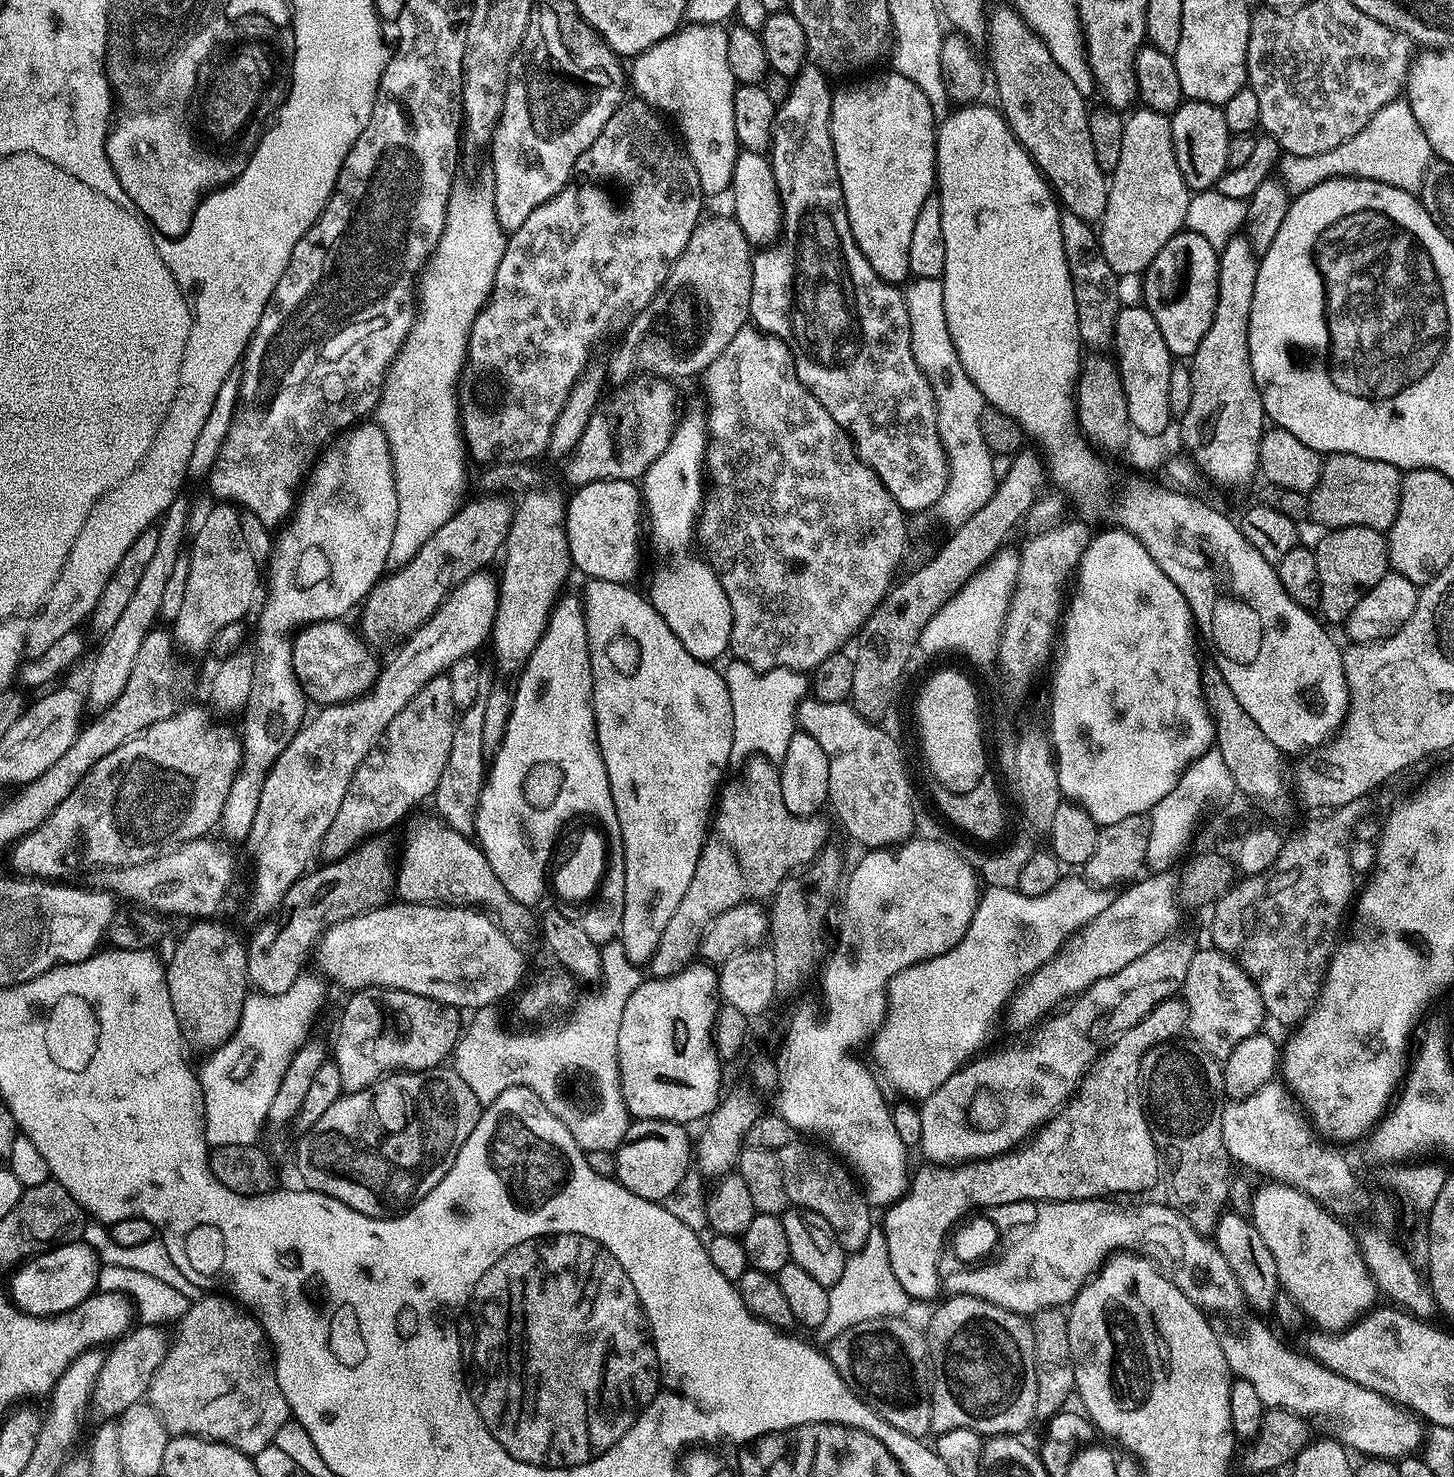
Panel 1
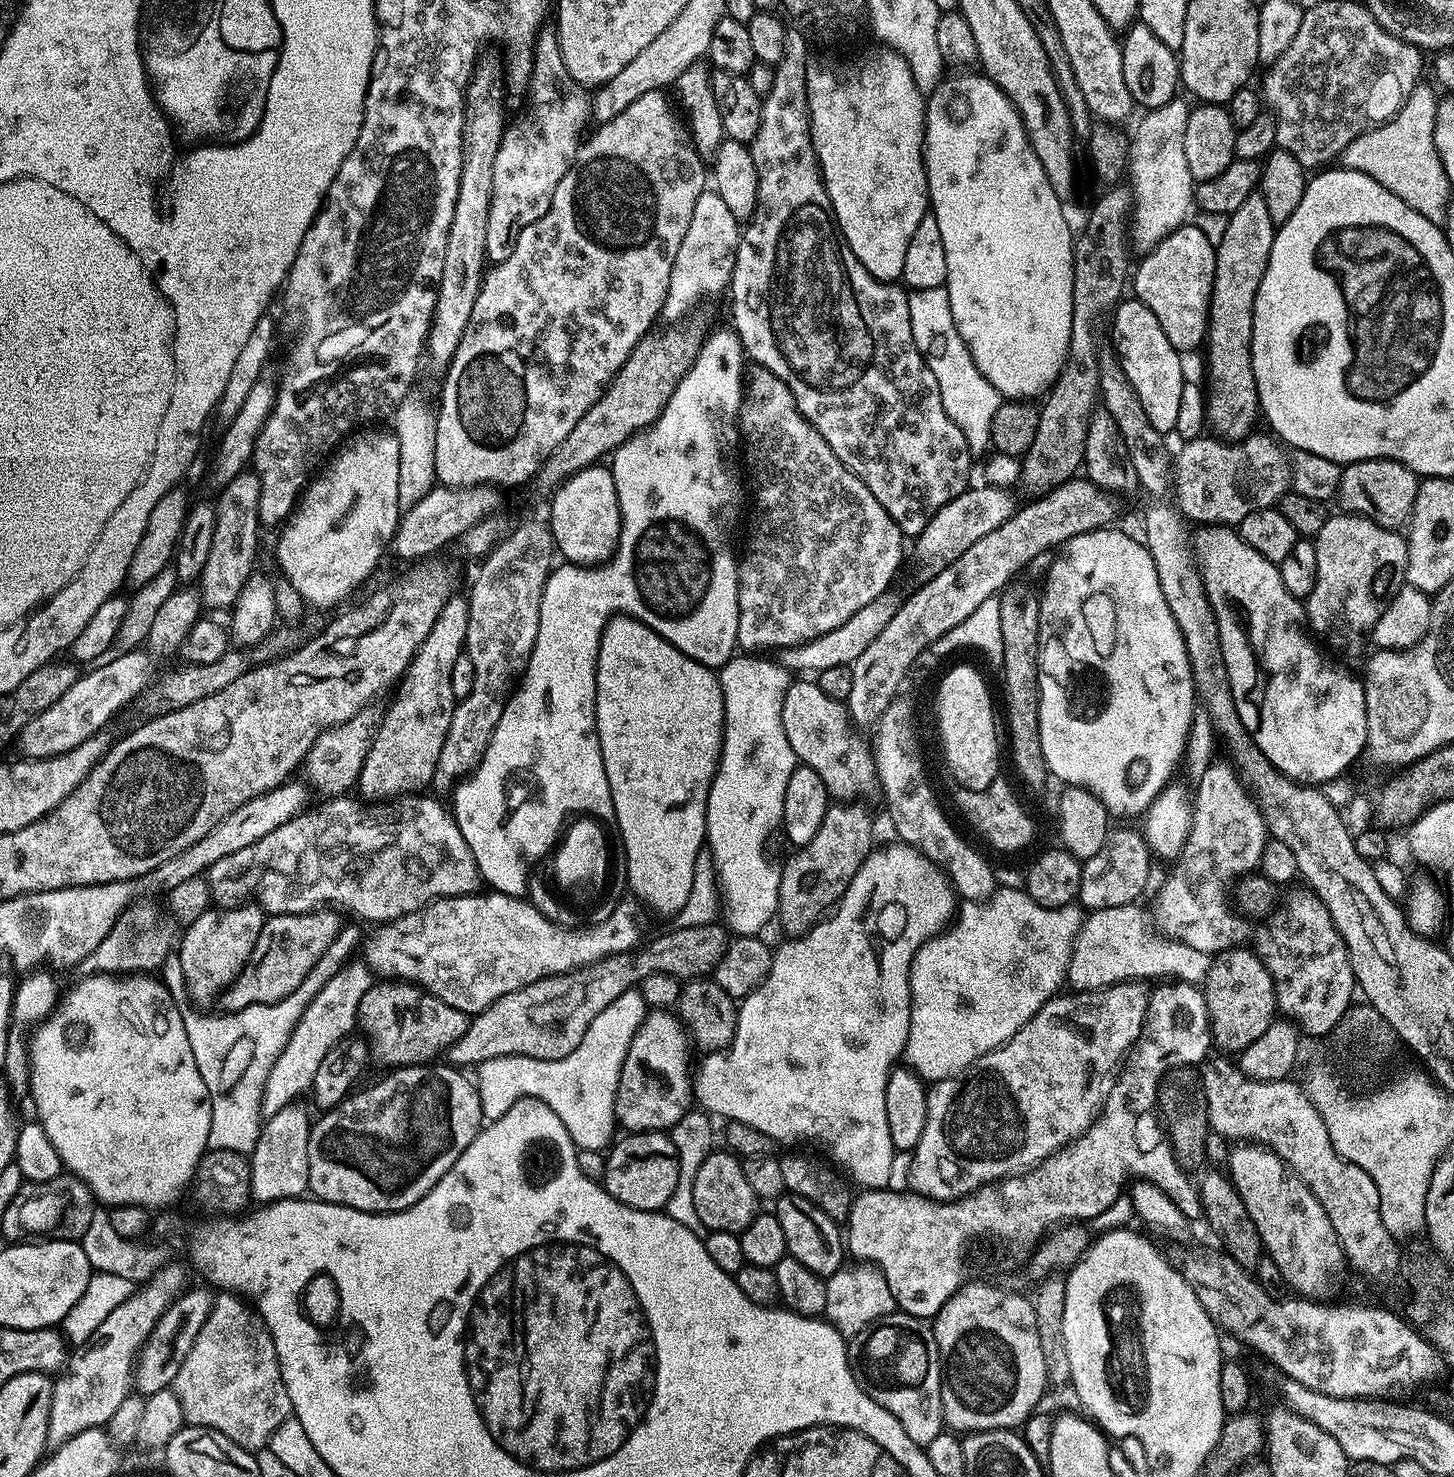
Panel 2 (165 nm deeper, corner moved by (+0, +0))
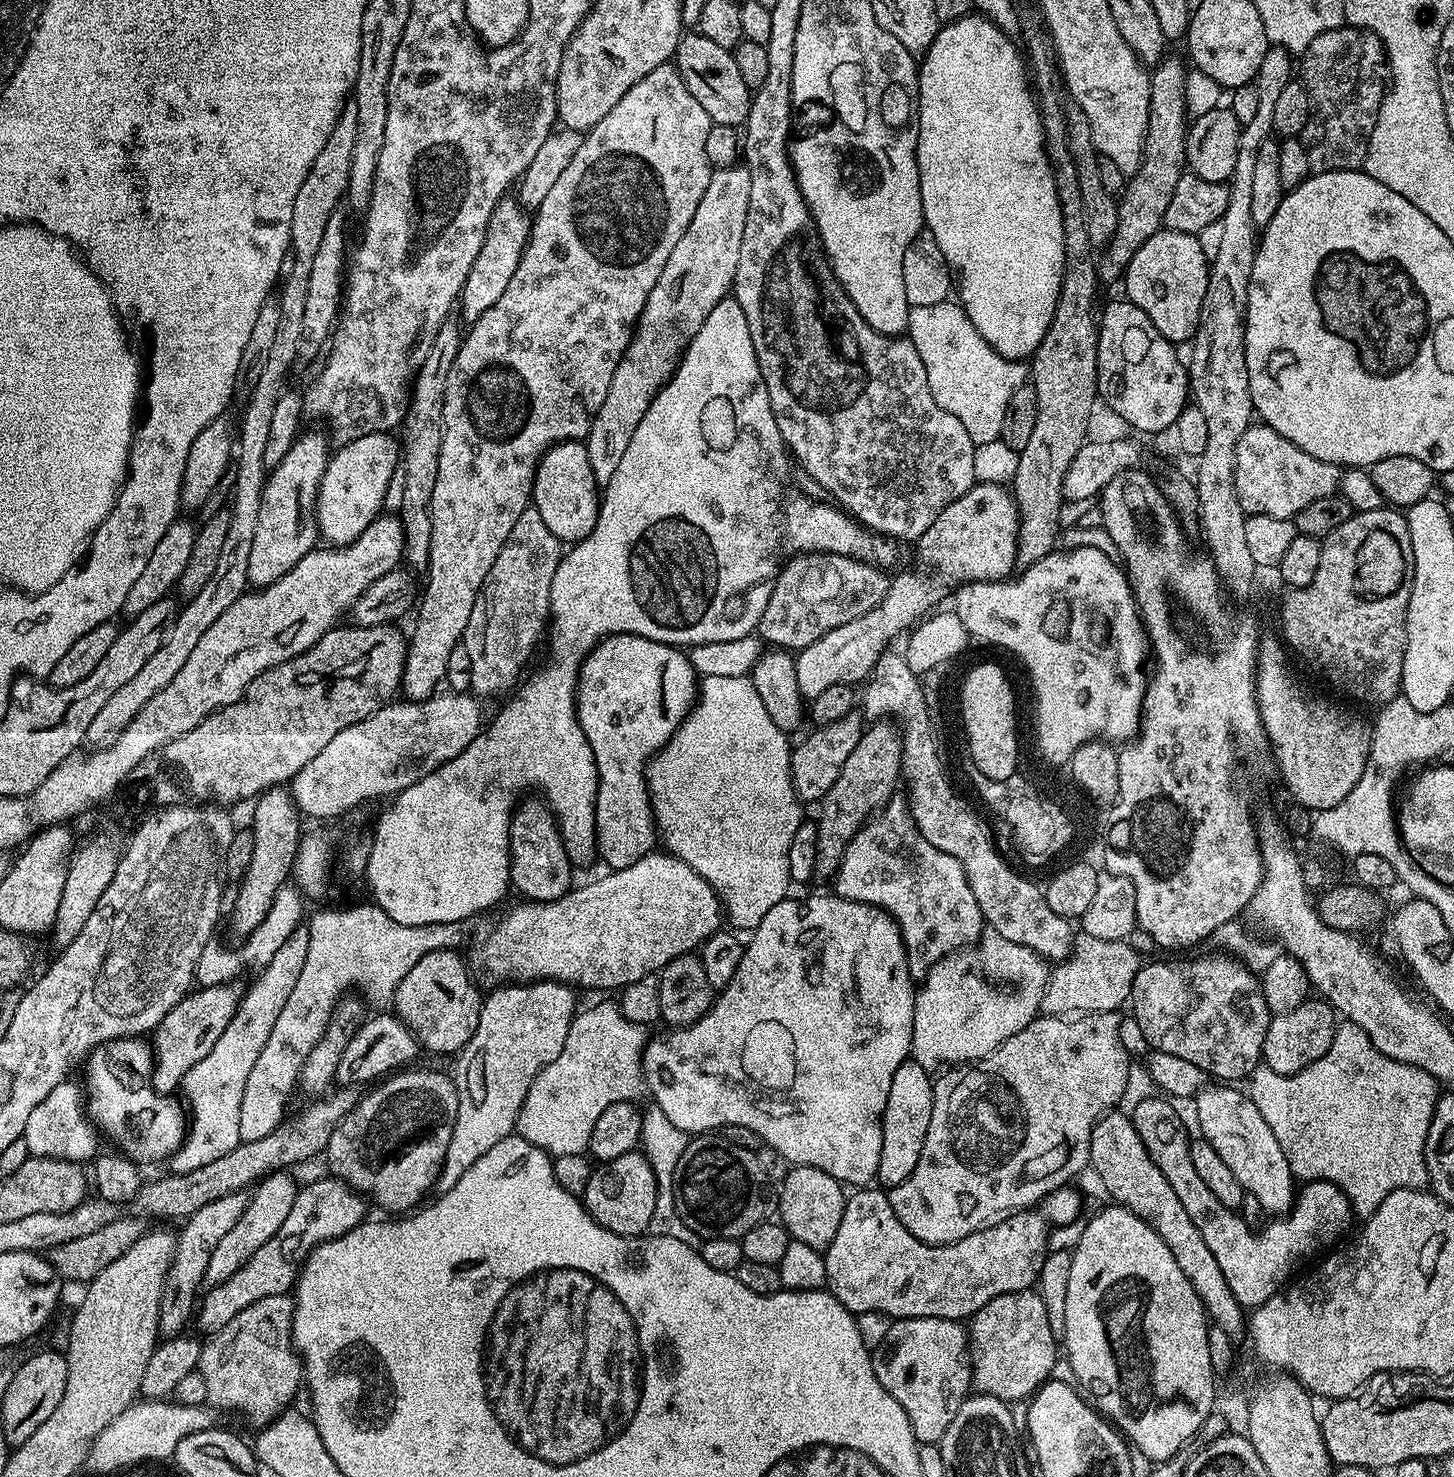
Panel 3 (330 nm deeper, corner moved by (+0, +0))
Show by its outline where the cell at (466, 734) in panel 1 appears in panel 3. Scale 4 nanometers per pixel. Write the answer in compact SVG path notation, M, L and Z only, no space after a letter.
M535 506L522 510L518 522L514 522L514 530L510 530L510 538L506 538L502 550L498 550L498 558L494 558L494 566L490 566L490 574L486 574L486 582L474 602L474 610L470 610L470 622L466 622L462 643L470 654L471 691L477 697L485 698L495 692L504 692L521 679L520 671L531 658L540 635L543 632L545 635L550 620L550 586L554 582L554 570L558 570L561 555L562 542L550 534L550 530L546 530L542 514L538 514Z

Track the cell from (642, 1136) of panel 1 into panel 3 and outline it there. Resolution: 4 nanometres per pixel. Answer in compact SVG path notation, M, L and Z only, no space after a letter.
M640 1150L622 1154L610 1162L593 1167L590 1182L582 1193L586 1211L606 1230L619 1236L643 1236L648 1232L654 1215L658 1180L651 1162Z

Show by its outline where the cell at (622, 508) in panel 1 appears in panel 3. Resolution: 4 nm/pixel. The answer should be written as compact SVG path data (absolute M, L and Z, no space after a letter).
M561 440L545 452L536 467L536 477L532 483L532 504L542 514L546 530L554 534L565 545L571 546L585 540L592 533L600 513L601 489L590 470L590 454L579 440Z

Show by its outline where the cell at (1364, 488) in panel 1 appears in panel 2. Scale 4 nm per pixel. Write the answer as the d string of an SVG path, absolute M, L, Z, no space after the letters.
M1359 460L1341 471L1338 501L1345 513L1365 516L1375 524L1396 530L1411 521L1419 489L1416 473L1396 460Z

